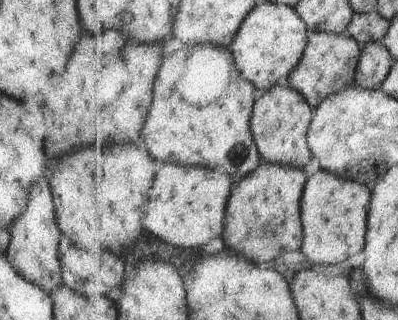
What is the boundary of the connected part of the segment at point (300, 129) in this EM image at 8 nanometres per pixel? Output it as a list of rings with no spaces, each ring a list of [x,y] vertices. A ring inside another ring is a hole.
[[[272,87],[269,93],[261,94],[254,105],[252,114],[255,143],[262,161],[280,166],[307,167],[313,159],[308,143],[310,125],[314,118],[314,109],[298,91],[287,87]],[[277,117],[277,121],[275,121]]]

